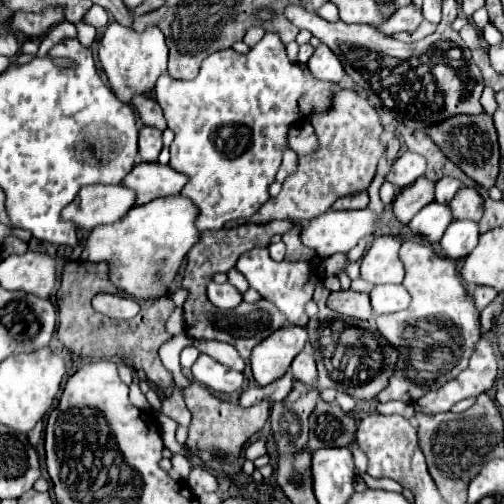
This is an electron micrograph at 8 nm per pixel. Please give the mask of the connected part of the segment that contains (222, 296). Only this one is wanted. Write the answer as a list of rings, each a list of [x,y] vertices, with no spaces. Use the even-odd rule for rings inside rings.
[[[209,283],[207,297],[219,309],[235,309],[243,301],[241,293],[237,293],[237,289],[233,289],[229,283]]]

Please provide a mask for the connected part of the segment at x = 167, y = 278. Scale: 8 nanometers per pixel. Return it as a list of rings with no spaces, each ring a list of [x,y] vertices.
[[[173,195],[173,197],[165,197],[165,199],[153,199],[145,205],[137,205],[133,209],[129,209],[129,213],[125,217],[121,217],[119,221],[115,221],[113,225],[95,227],[83,247],[81,259],[95,261],[95,263],[105,261],[109,265],[109,281],[119,291],[133,295],[135,299],[153,299],[155,301],[159,297],[165,297],[173,289],[173,281],[183,265],[185,255],[199,241],[199,231],[193,223],[195,217],[197,217],[197,209],[187,197]]]

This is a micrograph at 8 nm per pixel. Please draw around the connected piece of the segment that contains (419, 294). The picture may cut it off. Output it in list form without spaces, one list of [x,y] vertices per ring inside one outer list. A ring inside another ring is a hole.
[[[405,241],[399,249],[399,259],[405,265],[405,279],[403,287],[411,295],[411,303],[403,313],[393,313],[393,315],[379,315],[375,317],[379,333],[391,343],[397,345],[395,349],[399,351],[401,359],[397,361],[393,375],[389,379],[389,385],[375,397],[379,403],[385,401],[405,401],[405,403],[415,403],[419,397],[423,397],[427,391],[439,389],[445,385],[449,379],[455,379],[463,369],[469,365],[469,357],[475,349],[475,343],[481,337],[481,323],[479,323],[479,311],[473,305],[473,299],[467,297],[465,285],[461,281],[461,275],[451,259],[439,259],[435,249],[425,243],[425,241]],[[411,327],[417,327],[417,335],[411,337]]]

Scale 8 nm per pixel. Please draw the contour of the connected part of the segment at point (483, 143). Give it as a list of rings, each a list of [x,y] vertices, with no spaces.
[[[453,115],[441,123],[425,129],[429,139],[443,151],[447,159],[451,159],[467,177],[477,181],[481,187],[489,189],[495,185],[495,177],[499,173],[499,145],[497,131],[491,115]]]

